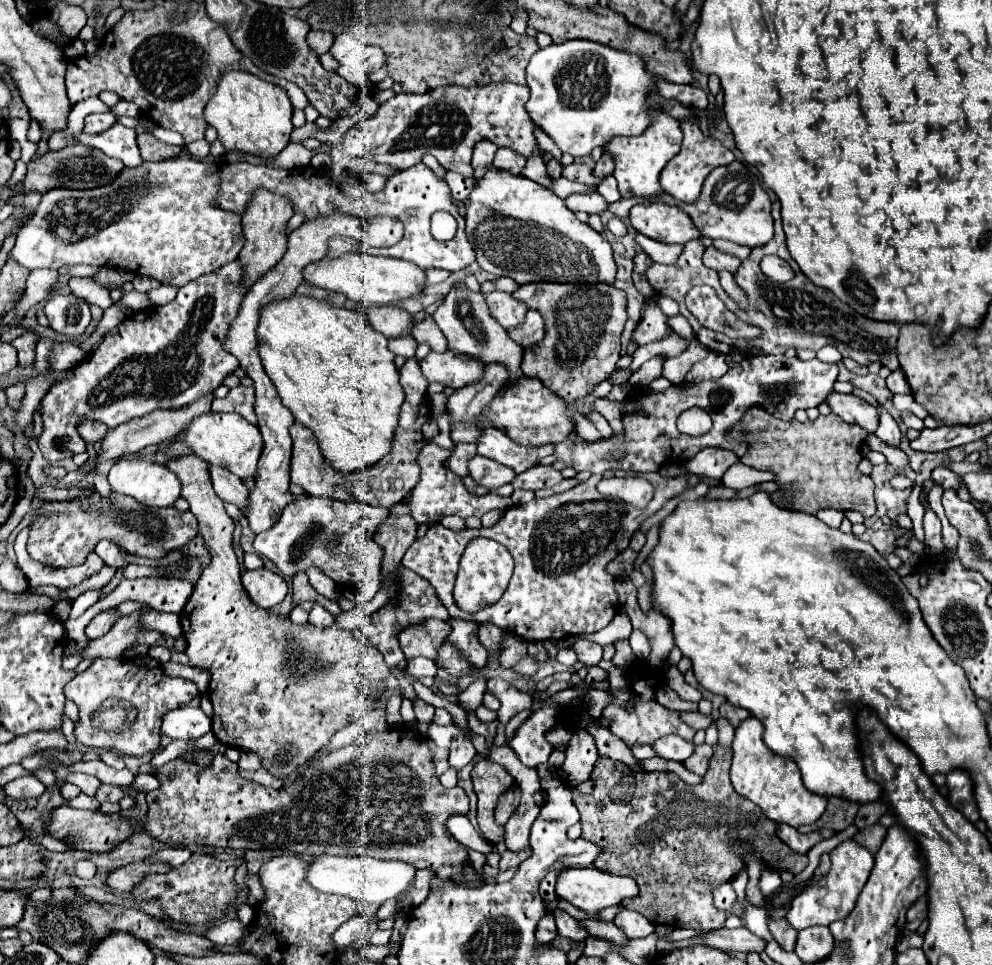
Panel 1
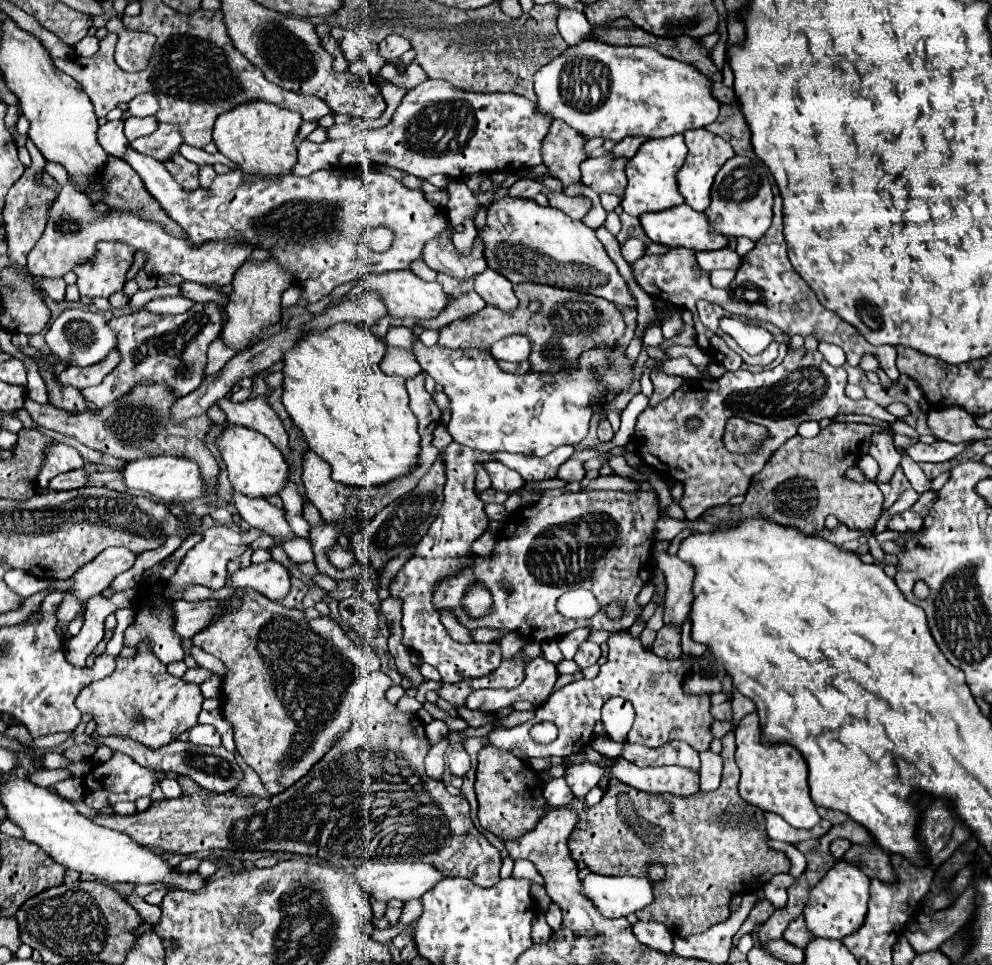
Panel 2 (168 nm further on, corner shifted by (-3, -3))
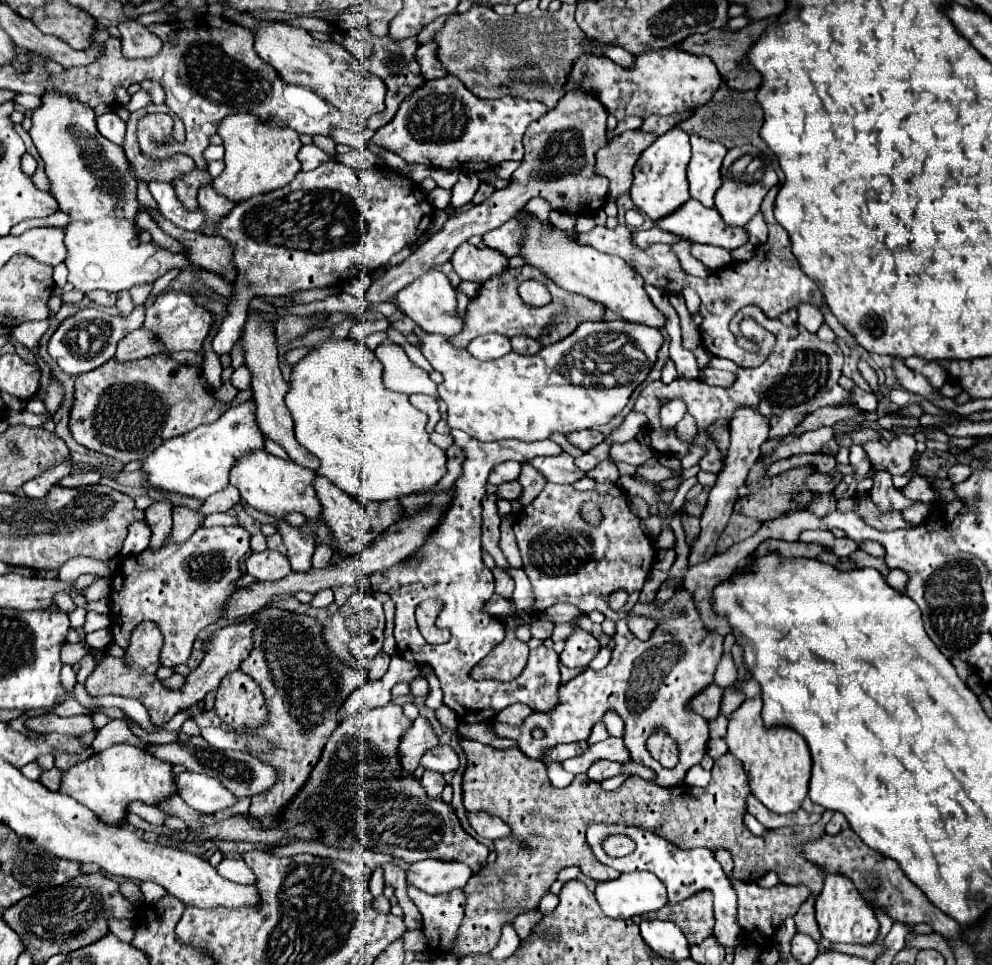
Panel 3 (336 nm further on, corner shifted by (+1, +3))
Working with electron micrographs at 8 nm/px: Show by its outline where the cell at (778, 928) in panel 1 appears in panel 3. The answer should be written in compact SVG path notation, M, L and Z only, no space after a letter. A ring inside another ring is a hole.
M811 895L797 911L797 915L793 917L795 923L797 923L797 931L799 933L805 933L805 935L811 935L815 941L821 939L821 933L819 933L819 927L817 927L817 921L815 921L815 895Z

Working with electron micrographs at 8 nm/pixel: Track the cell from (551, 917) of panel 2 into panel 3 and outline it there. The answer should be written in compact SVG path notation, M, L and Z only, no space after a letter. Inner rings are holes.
M545 893L537 909L539 909L543 915L549 915L549 913L551 913L551 911L557 907L557 903L559 903L557 895L553 895L553 893Z

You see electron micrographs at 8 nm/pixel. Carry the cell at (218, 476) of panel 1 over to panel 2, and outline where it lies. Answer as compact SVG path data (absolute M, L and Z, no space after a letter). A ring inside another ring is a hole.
M233 489L231 503L251 527L259 527L267 531L271 537L281 537L281 539L295 537L285 521L285 511L273 507L265 499L251 499L245 495L237 495L237 491Z

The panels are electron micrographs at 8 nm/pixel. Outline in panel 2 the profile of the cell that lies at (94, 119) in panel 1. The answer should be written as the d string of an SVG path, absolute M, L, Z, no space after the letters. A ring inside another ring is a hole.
M107 121L97 131L99 145L113 157L123 157L127 149L127 139L123 135L123 121Z

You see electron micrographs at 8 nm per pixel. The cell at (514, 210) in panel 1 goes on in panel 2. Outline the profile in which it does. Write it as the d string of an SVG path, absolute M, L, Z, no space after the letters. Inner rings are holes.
M503 199L487 207L487 223L479 229L487 267L517 283L545 283L561 289L591 293L603 297L617 307L635 307L635 299L615 263L605 253L595 231L583 221L571 219L561 209L543 207L533 199Z

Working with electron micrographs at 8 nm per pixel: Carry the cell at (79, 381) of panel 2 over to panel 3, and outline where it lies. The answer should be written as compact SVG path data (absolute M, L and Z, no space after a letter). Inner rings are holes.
M137 329L119 341L115 359L131 361L131 359L151 357L151 355L159 355L159 353L163 353L163 345L159 345L159 341L155 341L155 333L151 333L149 329Z

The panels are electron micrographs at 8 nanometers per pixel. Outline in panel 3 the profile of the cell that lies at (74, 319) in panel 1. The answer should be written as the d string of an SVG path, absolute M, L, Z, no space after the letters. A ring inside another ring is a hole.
M143 305L135 307L127 319L119 315L109 315L99 309L83 309L59 325L59 329L53 333L49 341L49 353L59 363L59 367L69 375L93 371L115 355L117 343L125 337L125 333L131 333L143 325L143 313L145 313Z

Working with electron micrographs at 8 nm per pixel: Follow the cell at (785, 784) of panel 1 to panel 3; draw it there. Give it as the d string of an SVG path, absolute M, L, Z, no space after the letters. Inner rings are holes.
M759 695L743 701L743 705L729 717L725 741L729 745L729 751L743 761L751 793L773 813L795 813L797 809L801 809L801 801L809 791L811 753L805 745L805 739L791 727L765 727L761 719L761 705L763 701Z

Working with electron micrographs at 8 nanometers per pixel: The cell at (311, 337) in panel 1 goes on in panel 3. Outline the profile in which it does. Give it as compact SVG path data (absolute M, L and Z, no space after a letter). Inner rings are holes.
M341 339L341 341L325 341L323 345L315 347L305 359L301 359L295 367L293 367L293 373L291 373L291 389L285 397L285 403L287 403L287 409L291 411L293 415L293 421L295 421L295 435L297 435L297 441L309 449L309 453L313 453L319 461L321 461L321 467L319 467L319 475L327 477L329 481L333 481L339 489L343 489L345 493L353 495L357 501L361 501L363 505L367 503L373 503L373 501L389 501L389 499L401 499L405 495L411 495L411 493L425 493L425 491L433 491L437 481L447 473L445 469L445 451L439 449L437 445L433 445L429 441L429 433L427 433L427 415L421 413L419 409L415 409L411 403L409 403L409 397L403 395L403 393L393 393L389 391L385 385L383 385L383 367L379 363L379 359L369 353L365 347L361 347L359 343L355 343L353 339Z

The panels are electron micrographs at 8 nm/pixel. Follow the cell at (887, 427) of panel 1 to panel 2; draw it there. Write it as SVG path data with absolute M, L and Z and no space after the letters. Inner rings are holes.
M899 447L899 453L901 453L901 467L903 467L907 479L911 481L913 489L915 489L919 495L925 493L925 491L929 491L929 479L925 477L925 473L921 471L921 467L905 453L905 449Z

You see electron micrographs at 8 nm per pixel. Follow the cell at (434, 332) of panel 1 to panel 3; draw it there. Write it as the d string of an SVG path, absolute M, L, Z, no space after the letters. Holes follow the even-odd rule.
M523 265L523 267L517 267L517 269L509 267L503 273L499 273L499 277L491 277L491 281L485 281L479 287L477 295L467 305L465 329L449 341L451 341L451 345L463 349L463 347L469 345L469 341L473 341L479 335L499 333L499 335L505 335L505 337L527 335L527 337L533 337L533 339L541 341L543 345L551 345L551 343L557 343L557 341L569 337L577 329L577 325L587 321L587 319L601 321L603 311L605 311L605 307L599 305L597 301L591 301L591 299L587 299L583 295L577 295L577 293L567 293L565 289L555 285L541 269L535 269L531 265ZM527 279L537 279L537 281L545 283L553 301L545 307L531 307L525 301L521 301L521 297L517 293L517 287Z

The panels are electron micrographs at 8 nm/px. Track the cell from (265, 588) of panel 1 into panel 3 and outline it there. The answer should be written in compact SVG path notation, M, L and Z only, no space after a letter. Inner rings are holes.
M265 549L261 553L251 553L245 561L247 573L257 581L279 581L291 573L289 559L279 551Z

